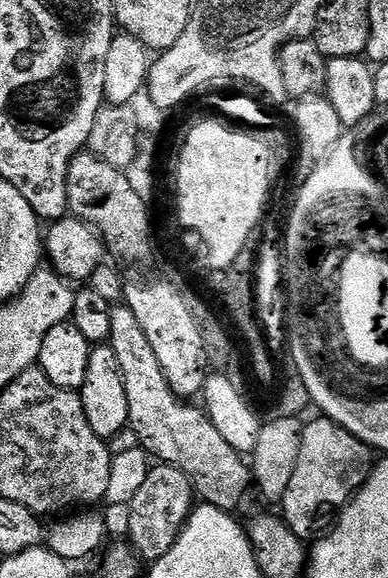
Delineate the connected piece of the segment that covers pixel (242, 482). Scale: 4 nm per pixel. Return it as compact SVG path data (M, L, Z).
M113 304L108 318L110 344L114 355L118 355L118 367L126 387L128 424L131 432L136 432L140 440L139 448L157 462L176 466L183 471L193 485L193 492L205 504L216 506L224 512L235 512L249 489L252 489L254 478L249 464L237 449L222 439L222 431L214 427L203 408L195 409L192 406L195 404L177 397L168 386L166 375L162 375L162 367L158 367L154 347L150 347L150 339L146 339L137 317L128 310L128 306Z

